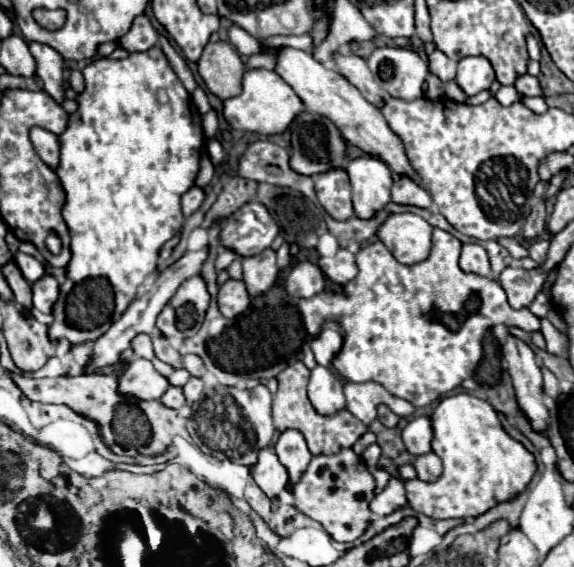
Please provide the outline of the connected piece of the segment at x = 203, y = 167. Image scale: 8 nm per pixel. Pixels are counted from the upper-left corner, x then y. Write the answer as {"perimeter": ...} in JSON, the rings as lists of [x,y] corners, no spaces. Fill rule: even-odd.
{"perimeter":[[[204,154],[204,156],[202,156],[202,160],[200,160],[200,172],[198,172],[198,176],[196,176],[196,182],[194,182],[194,184],[196,184],[198,188],[206,188],[206,186],[210,184],[212,176],[214,176],[214,166],[212,166],[212,162],[210,162],[208,154]]]}

